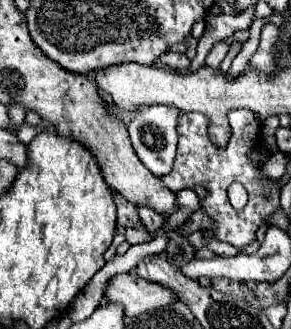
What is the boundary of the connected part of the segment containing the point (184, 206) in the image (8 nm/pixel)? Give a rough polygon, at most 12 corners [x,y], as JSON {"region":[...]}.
{"region":[[194,191],[177,194],[179,209],[164,224],[176,230],[200,208]]}

